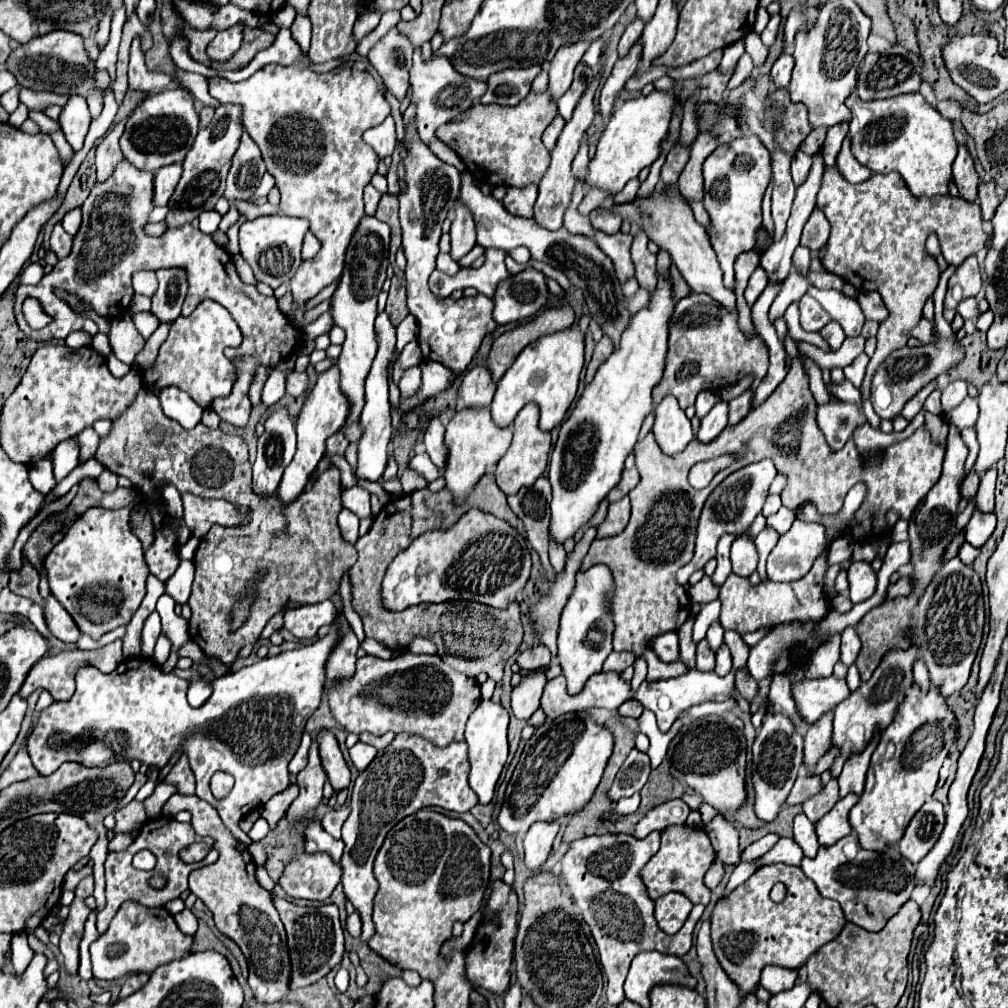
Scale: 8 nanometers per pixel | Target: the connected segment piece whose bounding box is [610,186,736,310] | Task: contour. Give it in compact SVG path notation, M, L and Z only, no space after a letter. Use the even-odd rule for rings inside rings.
M668 186L664 194L654 192L646 200L620 204L620 206L610 206L610 210L620 214L622 218L630 220L632 230L638 230L640 224L642 224L642 228L646 230L648 238L654 240L660 248L668 250L672 262L676 264L676 268L680 270L682 278L686 280L686 284L690 286L692 292L708 294L712 300L722 304L726 310L734 310L736 308L734 292L730 288L726 288L724 282L722 282L722 268L720 268L720 264L718 264L718 260L714 256L714 250L710 248L710 242L706 240L704 226L700 226L694 220L690 206L686 204L682 194L674 186Z

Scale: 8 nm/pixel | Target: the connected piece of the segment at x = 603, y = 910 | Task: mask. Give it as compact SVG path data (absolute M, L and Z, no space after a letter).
M660 832L648 834L644 840L636 840L630 834L604 834L588 836L586 840L574 840L562 858L562 878L572 892L576 906L580 908L586 924L592 930L602 971L608 978L608 1002L620 1004L624 1000L624 980L630 960L642 950L658 950L662 954L684 956L692 946L692 932L701 919L705 906L693 906L678 934L666 936L654 920L654 902L646 896L646 886L638 880L640 868L658 852Z

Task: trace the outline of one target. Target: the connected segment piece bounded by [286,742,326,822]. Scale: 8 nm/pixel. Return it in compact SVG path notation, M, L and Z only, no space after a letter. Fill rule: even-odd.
M316 742L310 744L308 764L304 770L298 772L296 784L300 786L300 794L286 812L290 822L296 822L306 812L312 812L318 806L318 802L322 800L322 790L326 784L326 772L324 772L320 756L318 756L318 744Z

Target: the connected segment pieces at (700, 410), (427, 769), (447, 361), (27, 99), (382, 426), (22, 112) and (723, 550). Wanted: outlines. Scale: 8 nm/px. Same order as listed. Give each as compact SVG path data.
M700 392L696 402L694 402L694 408L696 408L696 416L698 418L704 418L708 414L708 410L720 400L718 392Z
M396 734L390 746L380 750L370 766L356 778L350 798L352 812L342 828L346 848L340 864L344 868L344 894L362 920L362 942L368 942L374 934L372 900L378 892L378 882L372 874L372 864L390 828L422 808L440 806L462 814L472 810L476 804L478 798L466 784L466 742L450 742L448 746L438 748L422 736Z
M414 122L408 128L406 138L408 150L404 152L406 164L406 192L400 198L400 224L404 236L404 254L406 254L406 292L408 292L408 310L416 316L420 334L418 342L422 348L424 360L440 362L442 366L450 368L454 376L462 374L474 354L478 352L482 338L496 330L496 322L492 318L492 300L488 296L478 294L476 298L436 298L428 290L428 276L434 270L434 258L438 256L440 236L442 236L442 222L448 210L454 206L458 192L460 192L460 172L454 166L444 164L438 160L426 144L420 142L418 134L414 132Z
M20 90L20 102L24 102L28 108L34 108L34 110L44 110L46 106L50 104L58 104L58 106L64 106L68 102L70 94L62 94L62 96L56 96L56 94L46 94L46 92L30 92L30 90Z
M386 312L378 314L376 332L378 332L378 354L376 354L372 370L366 378L366 404L364 404L364 410L360 416L360 422L364 426L364 436L358 440L358 466L356 466L356 478L368 480L368 482L376 482L382 478L382 472L386 468L386 458L388 458L388 440L392 436L390 404L388 404L388 364L394 358L396 328L388 320Z
M20 104L20 106L10 114L8 124L12 124L14 128L20 128L20 124L22 124L26 118L28 118L28 108L26 108L24 104Z
M724 534L724 536L720 538L720 542L718 542L718 556L716 556L718 568L716 568L716 572L712 574L712 584L718 586L718 588L724 584L724 580L726 580L728 574L730 574L730 546L732 546L732 542L734 542L738 536L740 536L740 534Z

